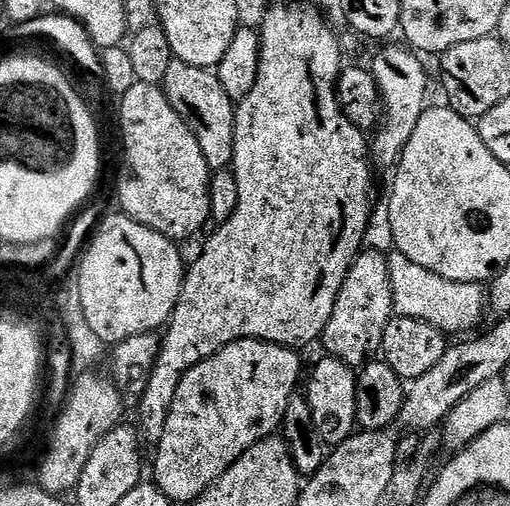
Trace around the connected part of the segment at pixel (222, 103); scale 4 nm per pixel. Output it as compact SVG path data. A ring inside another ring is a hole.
M173 61L168 67L166 77L156 86L156 90L175 119L184 123L186 119L188 134L207 164L226 165L231 162L236 107L228 101L228 97L224 97L224 89L220 89L218 75L210 71L213 70L194 63Z

